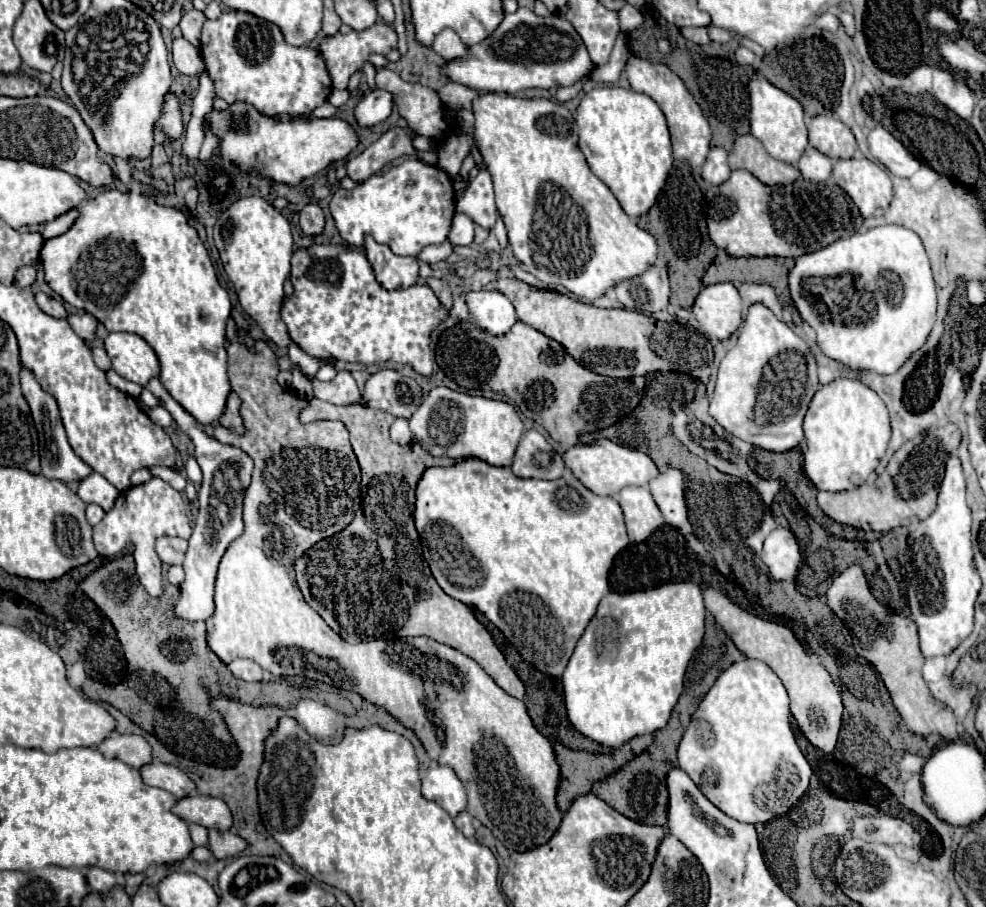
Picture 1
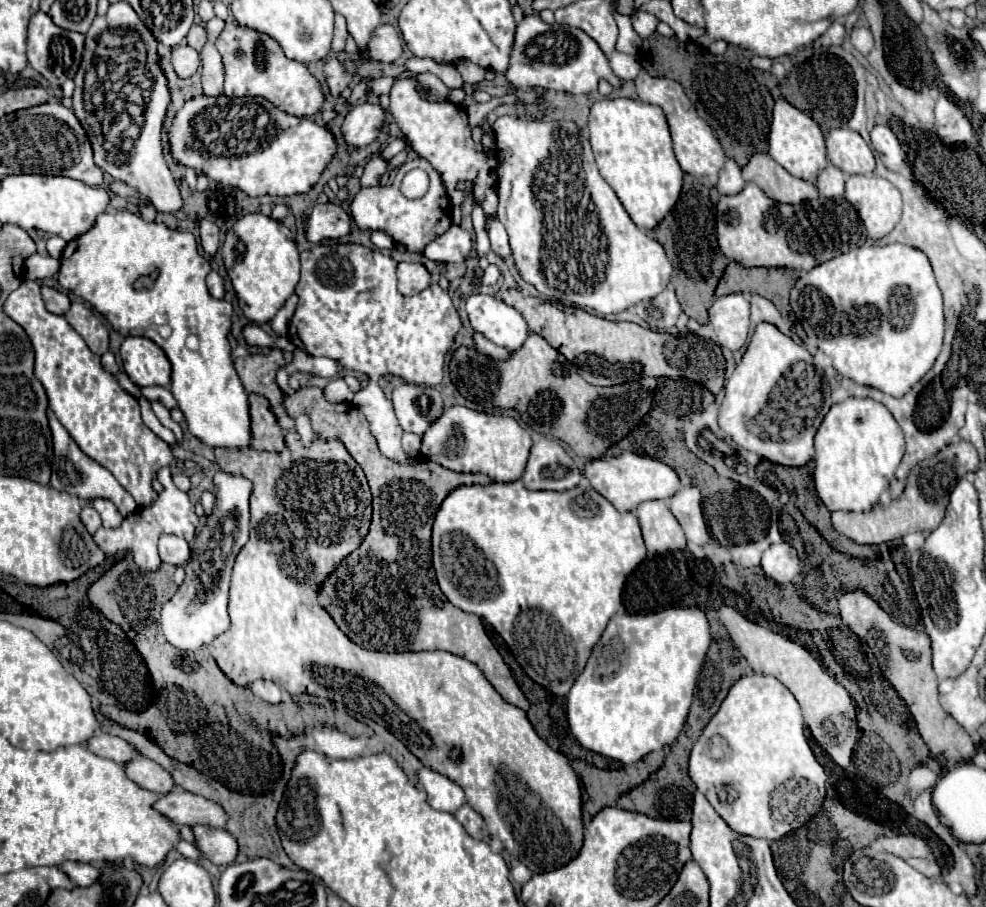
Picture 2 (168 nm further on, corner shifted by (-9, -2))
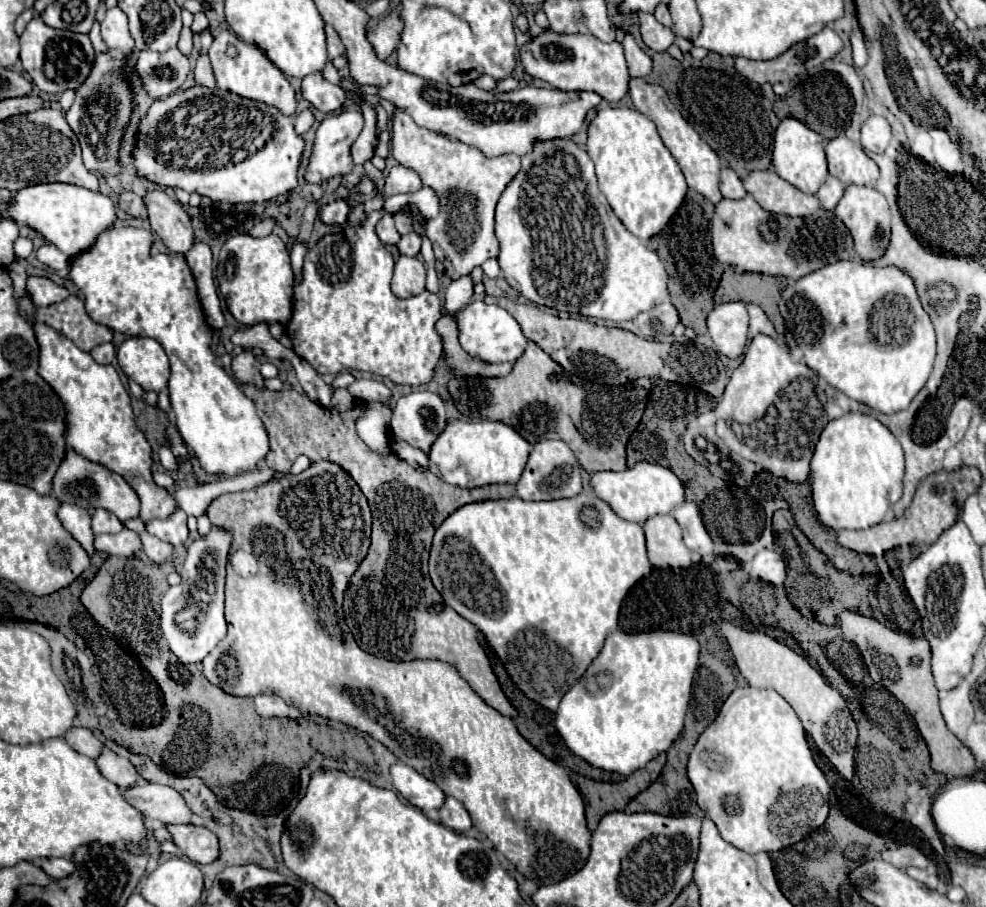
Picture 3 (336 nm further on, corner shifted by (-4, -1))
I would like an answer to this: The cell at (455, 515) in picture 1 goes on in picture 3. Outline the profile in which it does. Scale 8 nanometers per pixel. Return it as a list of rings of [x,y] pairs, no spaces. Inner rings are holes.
[[[581,493],[571,499],[559,499],[559,501],[523,501],[519,497],[513,497],[513,499],[463,505],[453,515],[449,515],[443,521],[443,525],[437,529],[433,547],[431,547],[431,559],[429,559],[429,575],[431,575],[435,589],[441,593],[443,601],[449,607],[453,607],[463,619],[471,621],[485,635],[487,643],[495,649],[495,653],[499,655],[501,663],[505,665],[511,681],[521,689],[521,693],[527,699],[539,703],[541,707],[545,707],[549,711],[557,711],[559,701],[569,691],[569,687],[573,687],[573,683],[577,683],[577,679],[581,679],[581,675],[587,671],[589,663],[599,655],[605,639],[613,631],[619,629],[619,611],[621,611],[621,603],[623,603],[625,595],[631,591],[631,587],[637,581],[641,581],[643,577],[649,577],[649,573],[651,573],[651,563],[649,563],[647,551],[645,551],[643,527],[621,519],[619,515],[615,515],[615,511],[605,501],[601,501],[595,495],[587,495],[587,493]]]

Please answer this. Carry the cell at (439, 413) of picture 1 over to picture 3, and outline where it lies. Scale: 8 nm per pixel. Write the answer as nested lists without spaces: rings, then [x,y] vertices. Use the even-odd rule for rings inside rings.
[[[451,421],[429,451],[429,469],[455,487],[483,487],[493,483],[515,485],[529,459],[531,445],[509,425],[499,421]]]

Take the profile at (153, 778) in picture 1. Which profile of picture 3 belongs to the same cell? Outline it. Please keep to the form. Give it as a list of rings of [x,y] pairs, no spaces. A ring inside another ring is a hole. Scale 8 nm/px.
[[[103,749],[103,753],[95,759],[95,763],[97,763],[99,773],[101,773],[107,781],[119,785],[121,789],[133,787],[133,785],[137,785],[137,783],[143,781],[143,779],[139,777],[139,773],[135,771],[135,767],[133,767],[127,759],[115,755],[115,753],[109,751],[109,749]]]

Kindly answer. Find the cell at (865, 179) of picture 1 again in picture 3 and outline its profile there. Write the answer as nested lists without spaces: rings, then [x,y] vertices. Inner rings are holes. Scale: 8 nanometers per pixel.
[[[861,185],[847,187],[843,199],[839,201],[839,205],[835,209],[835,215],[849,229],[859,259],[863,259],[863,261],[877,261],[879,257],[883,257],[885,249],[889,247],[889,237],[891,237],[891,229],[889,229],[891,213],[889,213],[889,205],[887,205],[885,197],[877,189],[861,187]]]

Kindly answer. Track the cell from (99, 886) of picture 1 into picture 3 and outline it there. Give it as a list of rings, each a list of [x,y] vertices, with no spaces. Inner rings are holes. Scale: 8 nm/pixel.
[[[39,859],[35,861],[51,879],[63,879],[75,871],[71,859]]]

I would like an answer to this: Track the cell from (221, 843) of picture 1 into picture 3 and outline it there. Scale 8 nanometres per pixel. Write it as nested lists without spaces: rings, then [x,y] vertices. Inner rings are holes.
[[[167,825],[173,843],[195,863],[213,863],[219,857],[219,839],[213,831],[197,825]]]

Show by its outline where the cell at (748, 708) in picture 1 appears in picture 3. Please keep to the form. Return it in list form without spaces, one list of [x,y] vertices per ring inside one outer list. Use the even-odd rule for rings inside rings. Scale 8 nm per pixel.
[[[739,687],[739,689],[735,689],[727,697],[727,701],[723,703],[717,719],[701,733],[697,745],[693,747],[693,751],[689,755],[687,771],[689,771],[689,781],[693,783],[695,793],[697,793],[697,805],[717,825],[721,837],[727,843],[731,843],[733,847],[737,847],[737,849],[741,849],[745,853],[759,853],[759,851],[771,853],[771,851],[779,851],[783,847],[789,847],[789,845],[801,841],[803,837],[807,837],[809,833],[813,833],[815,829],[819,829],[825,823],[827,815],[829,815],[829,783],[827,783],[825,775],[821,773],[821,769],[817,767],[817,763],[813,761],[813,753],[809,749],[809,743],[807,743],[803,725],[801,725],[799,717],[795,715],[795,711],[791,709],[791,705],[779,693],[775,693],[771,689],[753,689],[753,687]]]

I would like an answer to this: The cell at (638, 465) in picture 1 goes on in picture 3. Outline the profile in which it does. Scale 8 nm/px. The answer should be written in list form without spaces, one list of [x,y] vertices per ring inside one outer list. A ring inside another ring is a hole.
[[[637,463],[635,467],[615,473],[615,471],[603,471],[595,473],[591,477],[591,485],[597,493],[599,499],[611,505],[611,509],[625,521],[633,521],[643,525],[645,519],[653,515],[669,515],[675,507],[679,507],[685,501],[685,489],[679,477],[661,467],[661,465],[651,465],[651,463]]]

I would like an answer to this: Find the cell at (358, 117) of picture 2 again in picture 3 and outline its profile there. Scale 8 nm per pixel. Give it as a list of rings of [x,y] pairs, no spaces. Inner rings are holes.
[[[349,109],[349,111],[343,111],[339,115],[329,115],[325,117],[317,131],[315,131],[315,143],[313,143],[313,149],[311,149],[311,157],[309,157],[309,165],[305,169],[305,181],[307,183],[323,183],[335,175],[345,175],[345,173],[351,173],[355,163],[353,163],[353,157],[351,157],[351,145],[355,143],[355,139],[359,137],[363,129],[363,115],[361,111],[355,111],[355,109]]]

